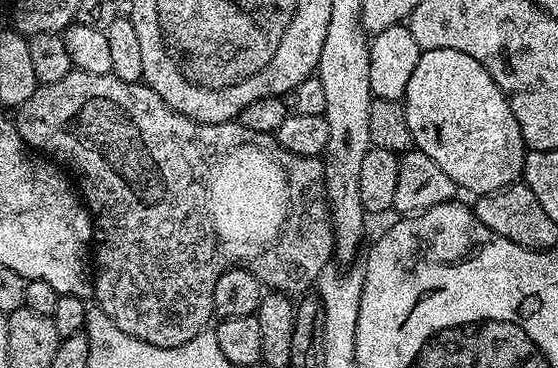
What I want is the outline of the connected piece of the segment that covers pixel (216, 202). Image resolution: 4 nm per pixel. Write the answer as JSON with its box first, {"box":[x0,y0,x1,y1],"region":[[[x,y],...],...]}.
{"box":[16,68,335,349],"region":[[[71,68],[70,73],[57,83],[39,85],[32,99],[28,99],[28,103],[24,103],[16,111],[16,124],[19,135],[31,150],[53,159],[72,174],[96,230],[96,248],[92,253],[92,261],[96,266],[92,273],[93,300],[98,300],[95,301],[97,308],[102,309],[104,315],[108,315],[108,319],[112,319],[116,327],[120,327],[120,331],[144,343],[152,343],[165,349],[180,347],[204,332],[211,324],[210,317],[215,316],[212,291],[216,291],[216,279],[220,279],[224,271],[247,269],[252,271],[252,275],[256,275],[256,279],[260,279],[267,290],[295,295],[294,293],[304,292],[314,280],[315,284],[327,272],[326,264],[330,257],[332,261],[335,254],[334,227],[330,219],[330,205],[326,202],[323,162],[316,157],[296,156],[278,142],[277,136],[248,131],[248,127],[239,125],[237,120],[202,125],[199,121],[174,112],[168,107],[168,103],[164,103],[164,99],[160,99],[160,95],[156,95],[156,91],[152,91],[144,83],[124,83],[124,79],[115,77],[111,72],[92,75],[76,68]]]}

